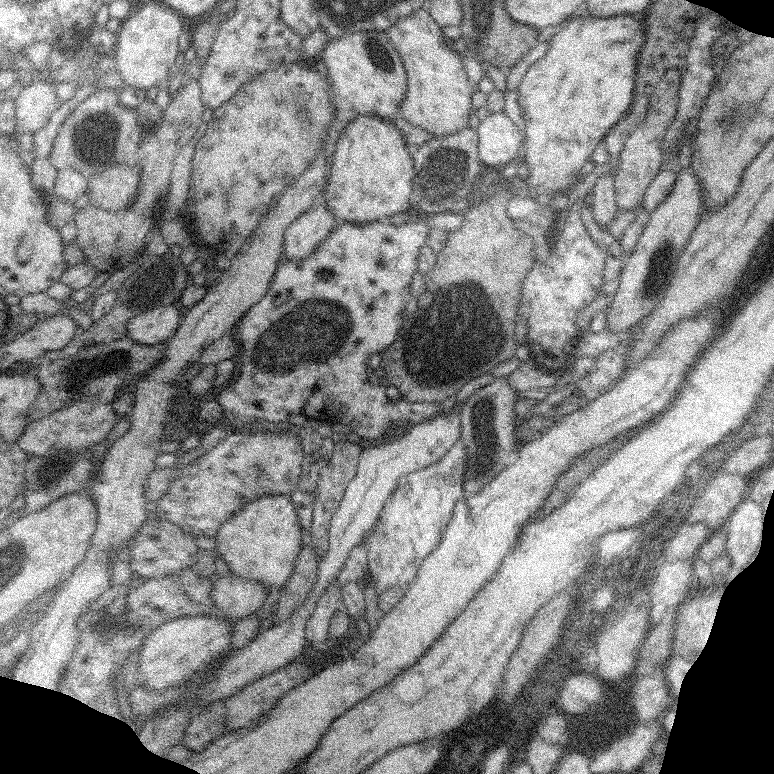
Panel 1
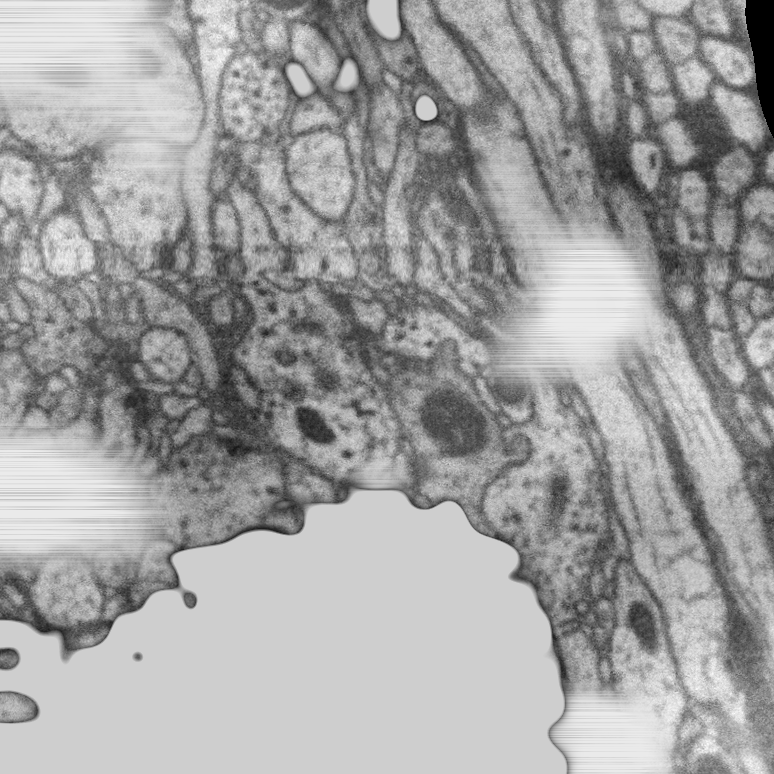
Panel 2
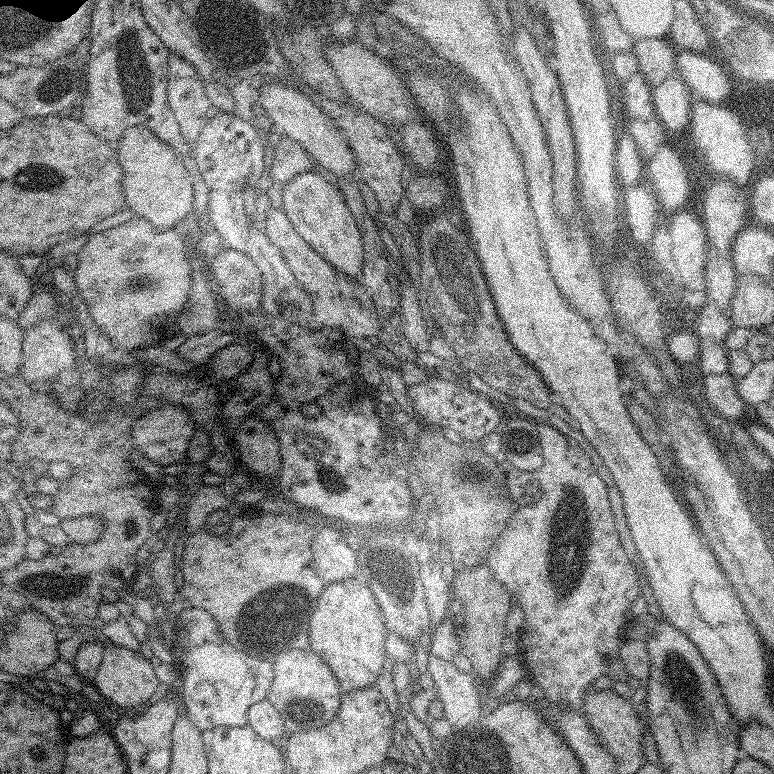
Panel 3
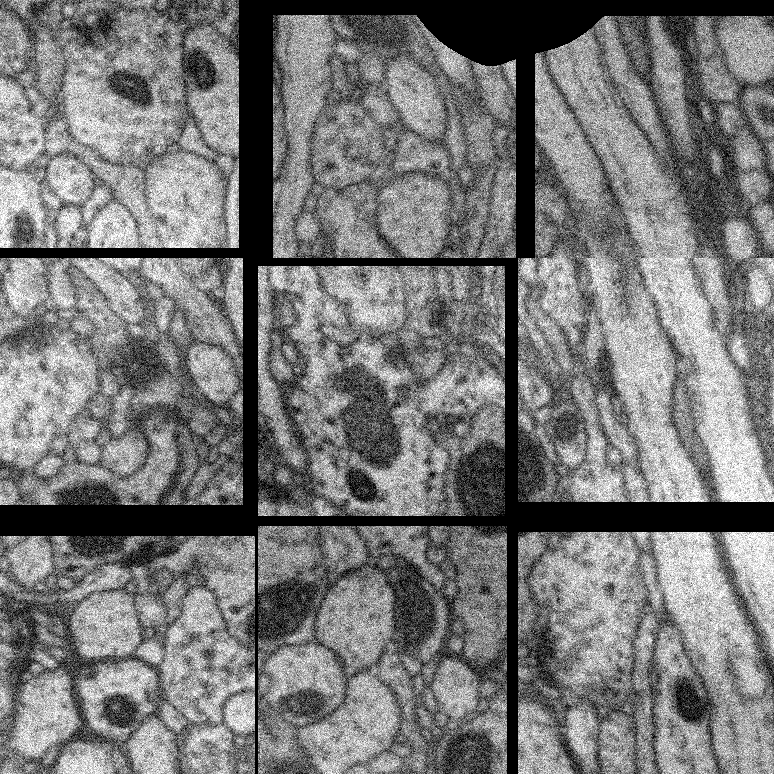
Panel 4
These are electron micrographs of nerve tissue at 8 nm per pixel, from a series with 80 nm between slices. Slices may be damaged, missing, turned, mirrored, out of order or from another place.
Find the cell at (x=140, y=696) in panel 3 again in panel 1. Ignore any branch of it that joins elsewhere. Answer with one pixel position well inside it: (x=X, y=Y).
(x=148, y=46)

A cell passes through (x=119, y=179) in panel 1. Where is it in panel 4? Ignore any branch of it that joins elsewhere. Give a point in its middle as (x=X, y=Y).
(x=125, y=457)

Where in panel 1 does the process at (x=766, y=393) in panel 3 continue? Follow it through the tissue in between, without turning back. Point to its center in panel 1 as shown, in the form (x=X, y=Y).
(x=746, y=528)

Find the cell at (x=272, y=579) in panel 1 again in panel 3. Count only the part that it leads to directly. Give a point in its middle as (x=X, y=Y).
(x=320, y=212)

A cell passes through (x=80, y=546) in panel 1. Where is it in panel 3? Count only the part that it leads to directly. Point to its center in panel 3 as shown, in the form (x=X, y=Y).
(x=158, y=184)

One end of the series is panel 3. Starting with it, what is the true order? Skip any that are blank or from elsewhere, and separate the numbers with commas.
3, 2, 4, 1

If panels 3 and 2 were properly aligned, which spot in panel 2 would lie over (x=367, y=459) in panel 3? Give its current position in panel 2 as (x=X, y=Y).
(x=346, y=405)

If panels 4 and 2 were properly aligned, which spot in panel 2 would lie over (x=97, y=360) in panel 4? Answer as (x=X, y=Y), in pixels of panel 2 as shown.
(x=51, y=362)

